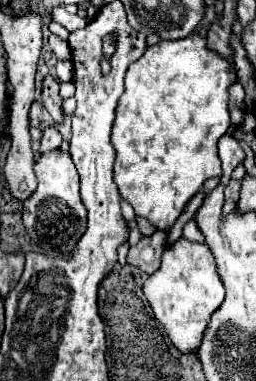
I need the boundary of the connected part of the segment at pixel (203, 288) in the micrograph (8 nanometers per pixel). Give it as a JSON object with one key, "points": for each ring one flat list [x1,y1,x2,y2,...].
{"points":[[183,237,177,239,169,249,165,249,161,267,143,283,143,293,149,299,165,335,169,335,171,343,181,353,189,353,199,347,207,319,225,299,225,287,207,243,193,243]]}

